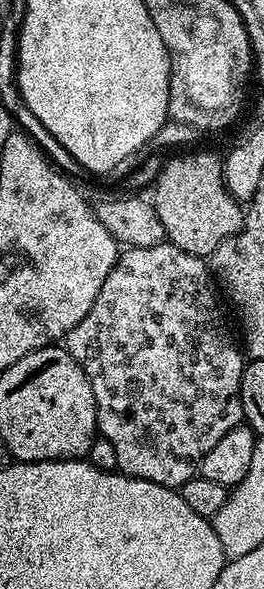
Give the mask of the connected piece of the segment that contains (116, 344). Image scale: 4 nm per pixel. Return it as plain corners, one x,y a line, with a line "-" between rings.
169,242
143,248
127,247
112,266
112,274
104,278
104,286
100,286
100,294
96,294
96,302
92,302
92,310
88,310
88,314
84,314
82,321
72,326
72,330
64,338
66,351
82,367
92,386
98,411
98,432
101,439
112,442
116,450
117,471
122,475
144,478
160,486
181,489
182,485
189,482
192,477
199,475
204,454
208,454
208,450
212,450
212,446
216,446
216,442
220,442
220,438
224,438
228,430
237,428
243,423
240,382
244,356
236,343
235,333
234,336
230,333
230,324
226,321
221,306
218,305
218,296
220,300
216,281
203,257
188,254

